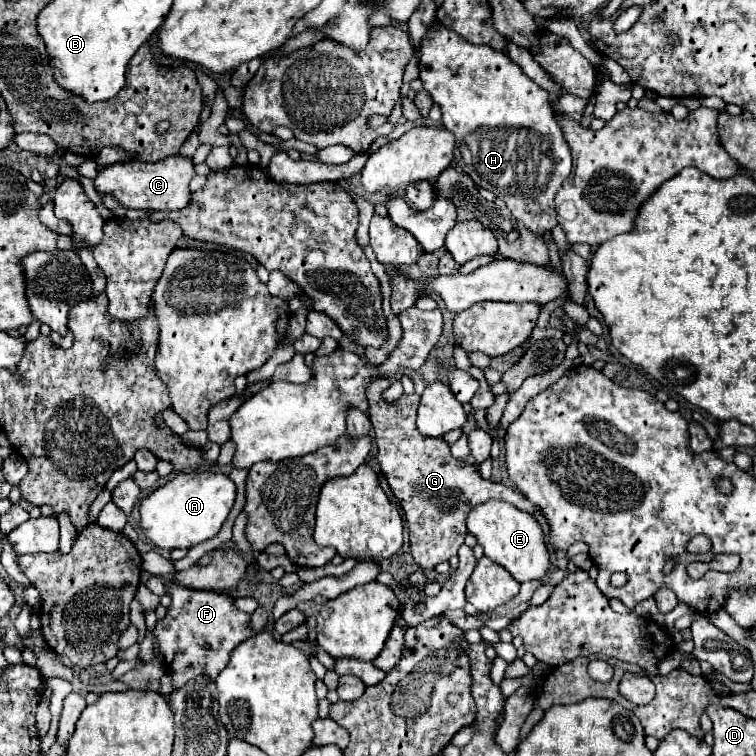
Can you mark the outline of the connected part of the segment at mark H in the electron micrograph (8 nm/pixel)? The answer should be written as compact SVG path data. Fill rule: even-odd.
M434 25L420 49L420 79L424 89L432 95L434 103L442 109L442 123L456 137L454 163L468 171L474 183L482 189L492 191L500 197L510 213L520 219L534 235L544 235L556 227L554 197L558 187L566 181L572 171L570 149L562 137L562 131L554 119L550 107L550 95L538 87L526 73L512 63L506 53L494 51L492 47L480 47L462 39L456 31Z

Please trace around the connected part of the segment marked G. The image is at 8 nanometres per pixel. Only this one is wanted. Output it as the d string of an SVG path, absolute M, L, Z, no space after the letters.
M376 377L368 389L370 403L370 423L374 431L374 439L378 445L378 463L380 469L404 509L408 527L410 527L410 551L414 561L422 569L434 569L438 563L448 561L458 553L458 547L464 543L468 533L466 517L468 513L490 499L502 499L510 505L526 511L542 515L542 509L528 501L522 493L506 487L502 483L486 481L468 461L454 459L450 453L450 445L442 437L426 437L416 427L416 409L420 403L420 395L402 395L400 399L388 403L384 391L392 385L388 377Z

